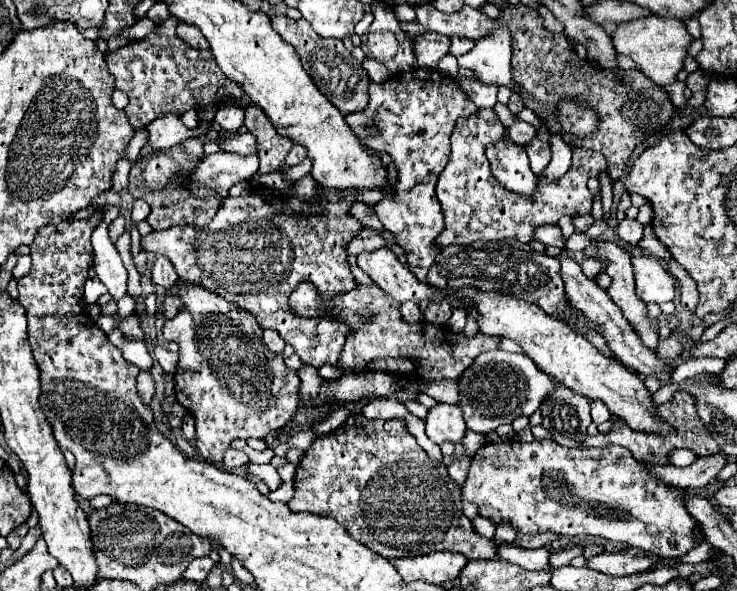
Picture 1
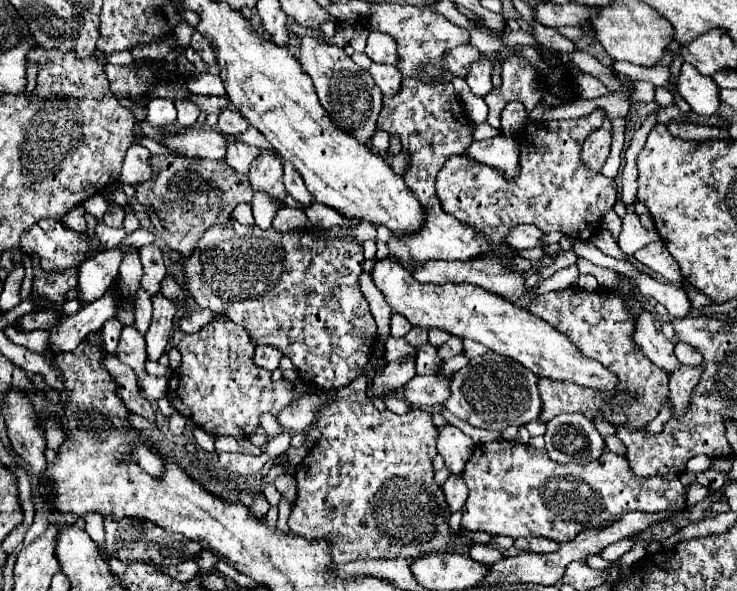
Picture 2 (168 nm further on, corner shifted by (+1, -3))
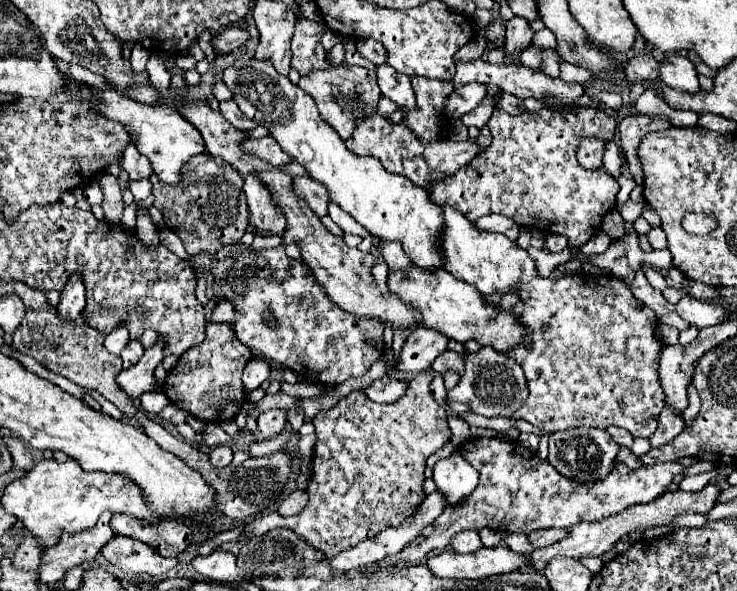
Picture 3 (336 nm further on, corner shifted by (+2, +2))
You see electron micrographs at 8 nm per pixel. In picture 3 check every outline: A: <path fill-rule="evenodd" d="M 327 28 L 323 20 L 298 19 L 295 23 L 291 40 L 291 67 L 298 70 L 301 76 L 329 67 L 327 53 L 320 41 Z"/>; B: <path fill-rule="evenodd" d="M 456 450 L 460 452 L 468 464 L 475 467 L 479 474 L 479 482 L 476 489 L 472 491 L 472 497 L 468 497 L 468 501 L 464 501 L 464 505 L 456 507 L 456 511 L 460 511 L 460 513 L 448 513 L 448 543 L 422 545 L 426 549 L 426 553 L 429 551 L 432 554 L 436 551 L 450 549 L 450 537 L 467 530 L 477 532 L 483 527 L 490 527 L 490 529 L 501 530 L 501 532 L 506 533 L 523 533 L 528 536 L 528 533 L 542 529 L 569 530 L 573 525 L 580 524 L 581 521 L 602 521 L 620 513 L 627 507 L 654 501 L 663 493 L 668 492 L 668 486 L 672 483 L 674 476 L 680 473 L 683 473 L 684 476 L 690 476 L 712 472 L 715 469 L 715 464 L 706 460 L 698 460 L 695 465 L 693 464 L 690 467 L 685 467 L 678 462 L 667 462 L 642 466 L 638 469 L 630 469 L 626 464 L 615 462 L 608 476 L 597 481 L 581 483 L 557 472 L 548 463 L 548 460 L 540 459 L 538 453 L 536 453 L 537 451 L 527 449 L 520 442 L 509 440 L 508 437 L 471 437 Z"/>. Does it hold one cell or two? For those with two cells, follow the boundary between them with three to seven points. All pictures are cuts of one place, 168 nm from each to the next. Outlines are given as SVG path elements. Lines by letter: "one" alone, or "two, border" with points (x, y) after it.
A: one
B: one

